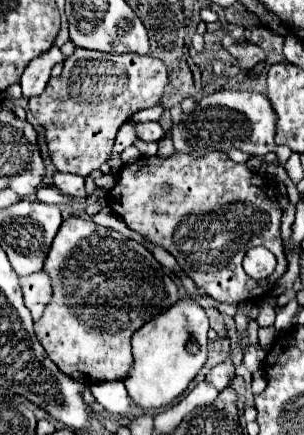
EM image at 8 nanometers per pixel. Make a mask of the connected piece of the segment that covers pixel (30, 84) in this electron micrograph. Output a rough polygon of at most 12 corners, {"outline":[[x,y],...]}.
{"outline":[[57,46],[33,58],[23,76],[23,96],[45,90],[51,68],[63,62]]}

